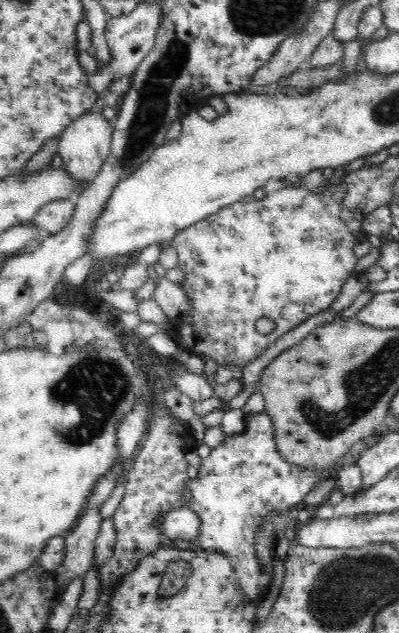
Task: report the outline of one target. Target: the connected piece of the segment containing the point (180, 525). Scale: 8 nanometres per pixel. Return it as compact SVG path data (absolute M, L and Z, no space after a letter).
M182 505L180 508L172 508L156 516L156 527L162 531L162 535L172 541L194 538L197 535L198 525L197 516Z

